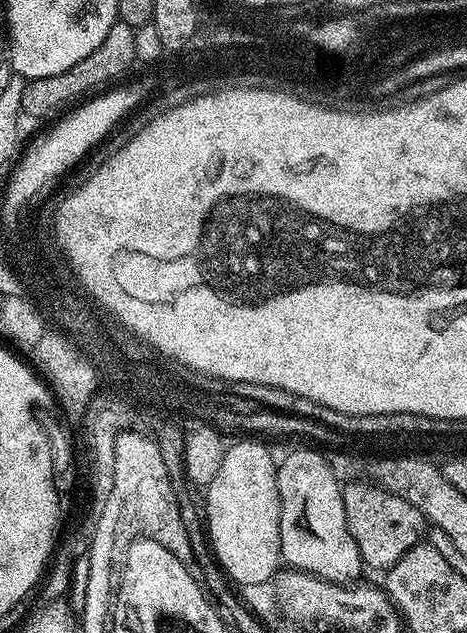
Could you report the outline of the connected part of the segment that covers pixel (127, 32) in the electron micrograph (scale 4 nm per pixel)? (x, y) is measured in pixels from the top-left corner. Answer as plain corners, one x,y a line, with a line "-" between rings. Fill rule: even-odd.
118,21
111,26
105,41
89,53
77,65
65,69
65,73
57,73
53,77
37,77
26,80
28,84
27,93
23,96
24,107
27,107
31,114
46,115
52,114
56,118
70,111
76,104
81,104
85,99
96,93
104,92
116,81
122,80
127,70
131,66
136,66
137,60
135,50
137,41
135,40
135,28
128,23

